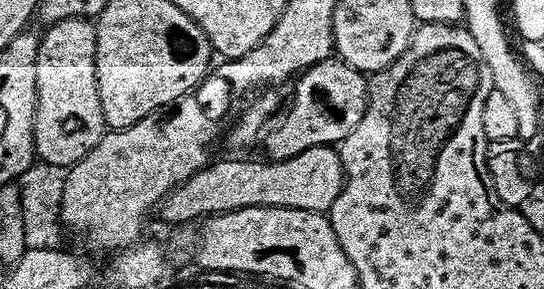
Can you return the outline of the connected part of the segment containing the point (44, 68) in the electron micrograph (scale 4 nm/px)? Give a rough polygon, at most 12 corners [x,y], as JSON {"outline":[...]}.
{"outline":[[95,27],[39,40],[35,152],[70,168],[104,136]]}

